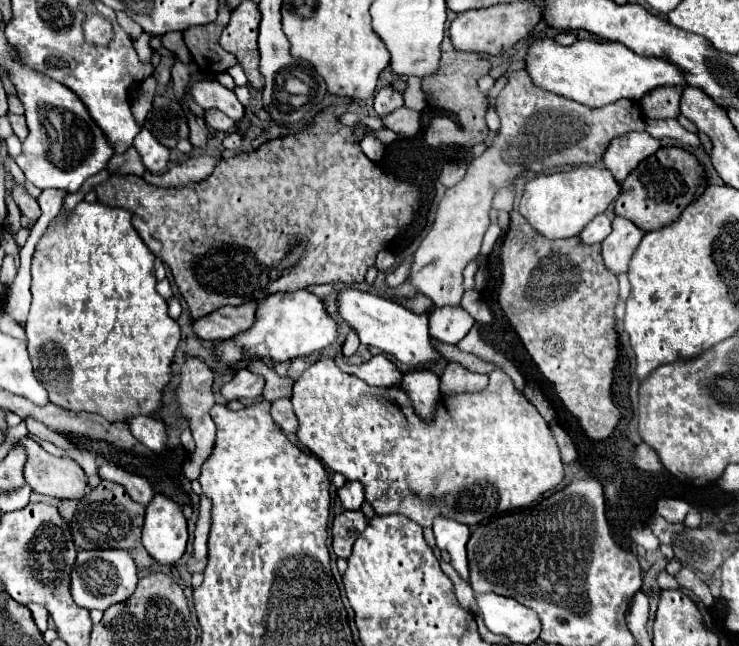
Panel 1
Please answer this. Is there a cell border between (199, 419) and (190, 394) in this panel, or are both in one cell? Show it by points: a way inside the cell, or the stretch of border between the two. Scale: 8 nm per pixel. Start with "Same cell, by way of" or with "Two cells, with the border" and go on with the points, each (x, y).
Same cell, by way of (190, 407)

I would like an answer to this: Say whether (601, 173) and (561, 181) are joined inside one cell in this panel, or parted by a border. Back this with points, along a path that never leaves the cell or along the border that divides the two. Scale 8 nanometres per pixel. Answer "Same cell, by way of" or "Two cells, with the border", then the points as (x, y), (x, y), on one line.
Same cell, by way of (574, 193)

